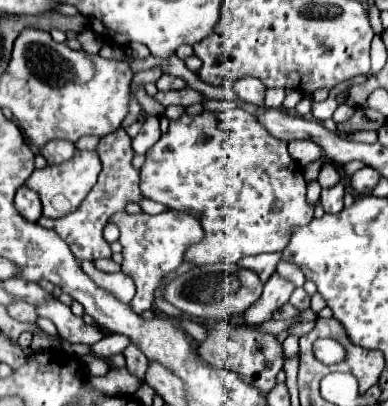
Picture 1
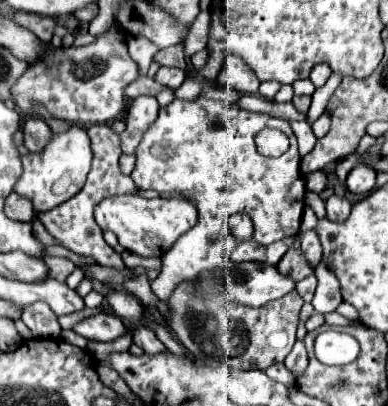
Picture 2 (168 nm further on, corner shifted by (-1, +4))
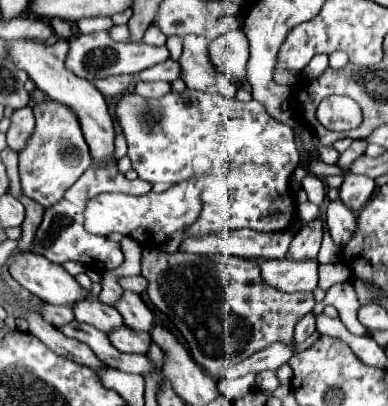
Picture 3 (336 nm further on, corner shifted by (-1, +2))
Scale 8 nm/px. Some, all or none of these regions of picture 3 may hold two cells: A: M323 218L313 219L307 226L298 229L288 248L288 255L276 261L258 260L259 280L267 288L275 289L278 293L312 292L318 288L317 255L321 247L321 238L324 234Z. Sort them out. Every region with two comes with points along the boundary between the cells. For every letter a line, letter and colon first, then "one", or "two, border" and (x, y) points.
A: two, border (287, 256), (296, 261), (316, 259)

